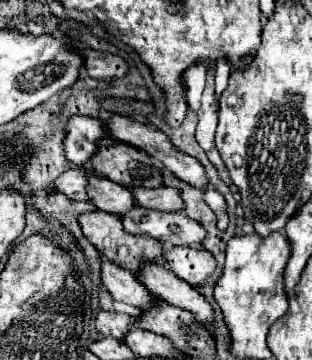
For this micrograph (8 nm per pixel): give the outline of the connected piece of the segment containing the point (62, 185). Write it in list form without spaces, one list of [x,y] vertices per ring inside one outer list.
[[[72,168],[66,170],[64,174],[60,174],[52,186],[48,186],[48,192],[60,192],[70,200],[86,200],[86,186],[88,186],[88,178],[86,178],[86,170],[84,168]]]

